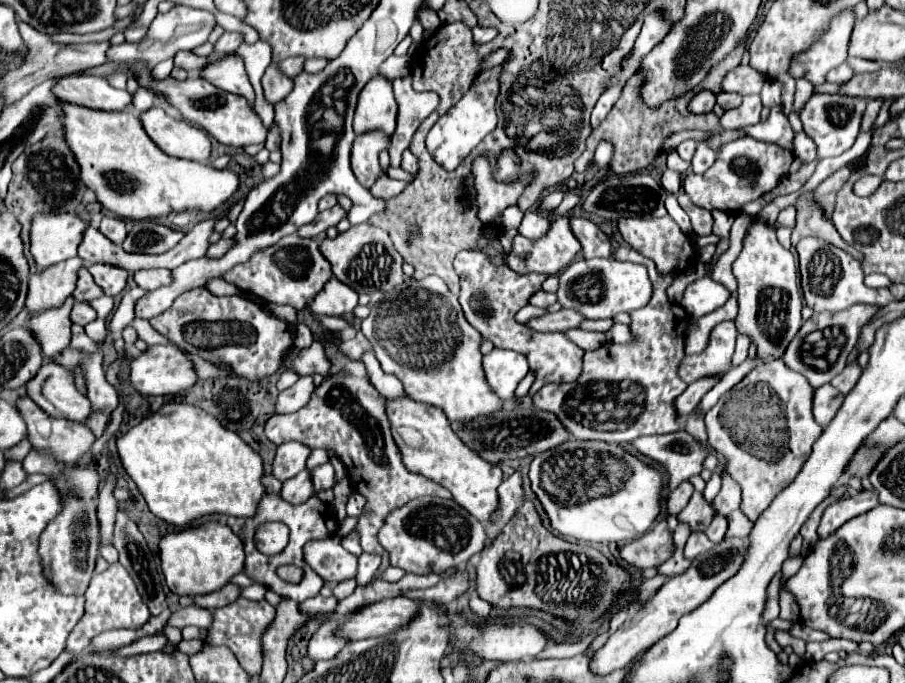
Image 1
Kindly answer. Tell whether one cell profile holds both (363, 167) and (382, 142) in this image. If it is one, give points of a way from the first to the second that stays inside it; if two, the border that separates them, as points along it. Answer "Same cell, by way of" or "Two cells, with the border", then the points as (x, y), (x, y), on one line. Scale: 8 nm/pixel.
Same cell, by way of (359, 153)

